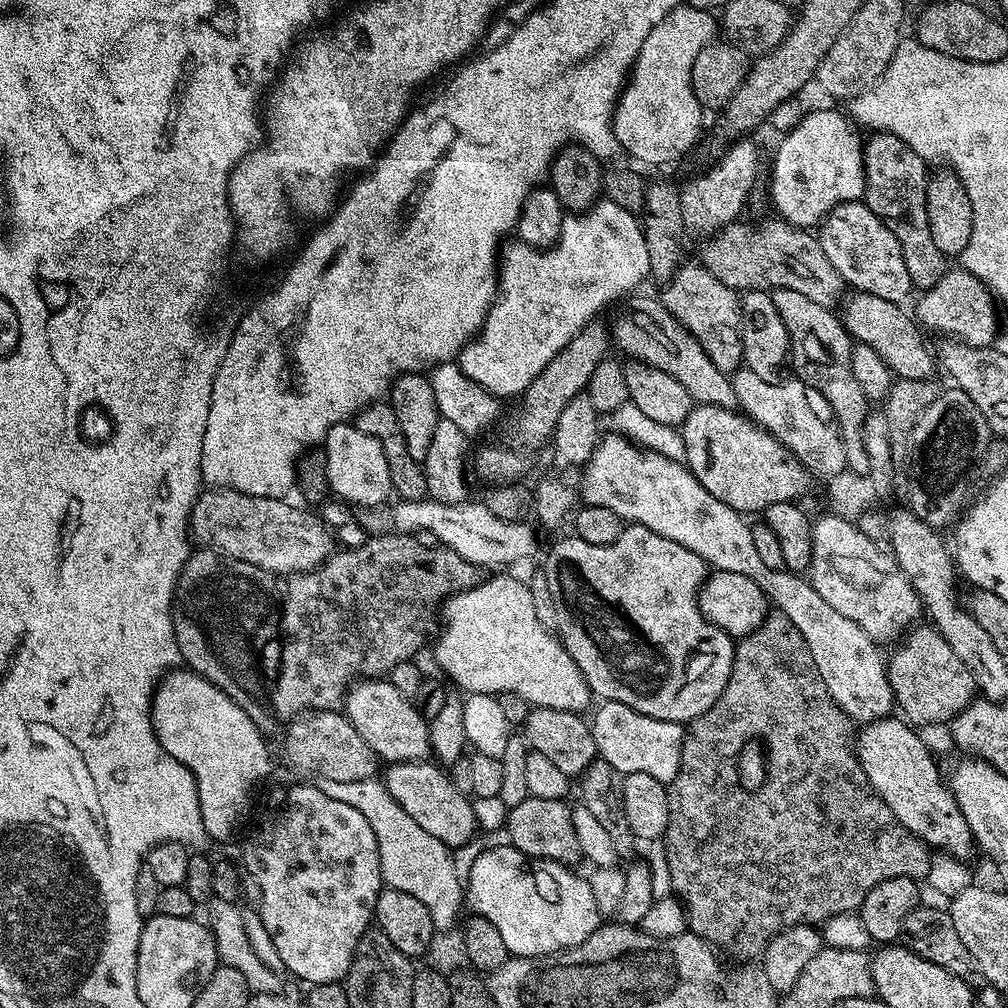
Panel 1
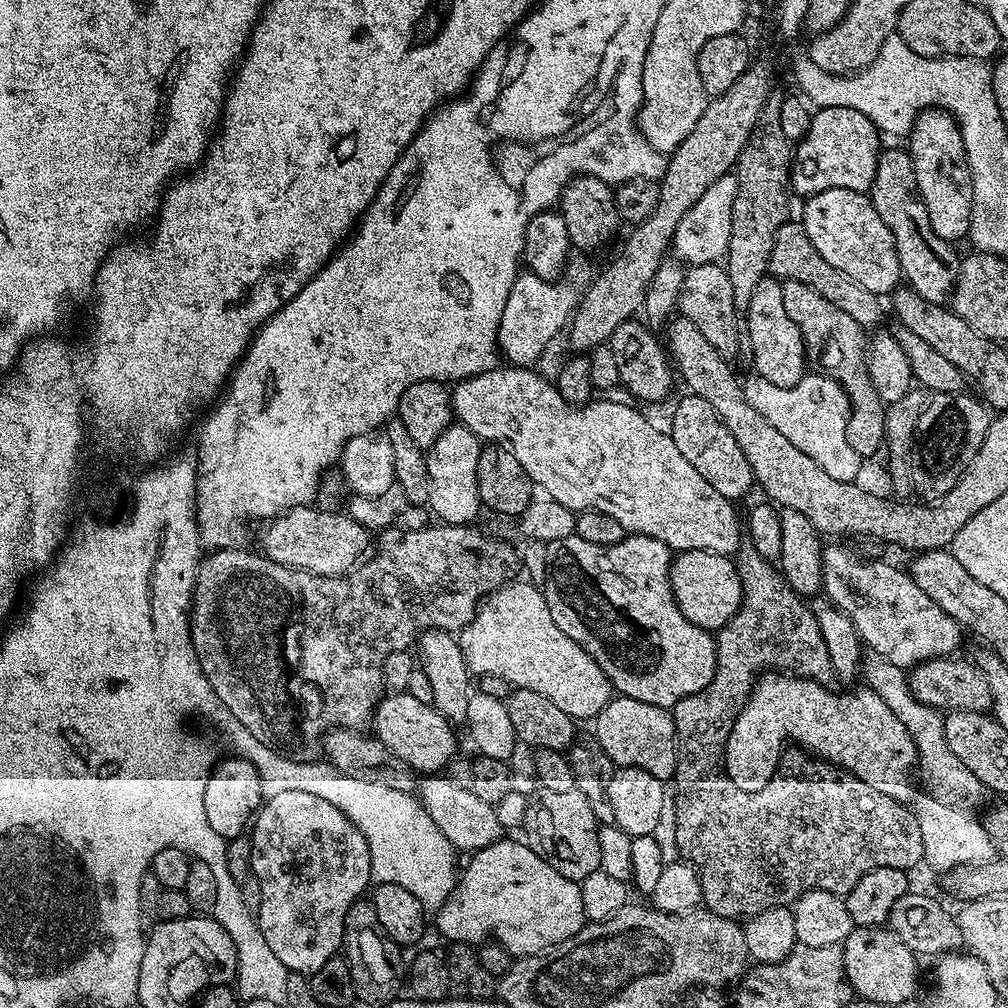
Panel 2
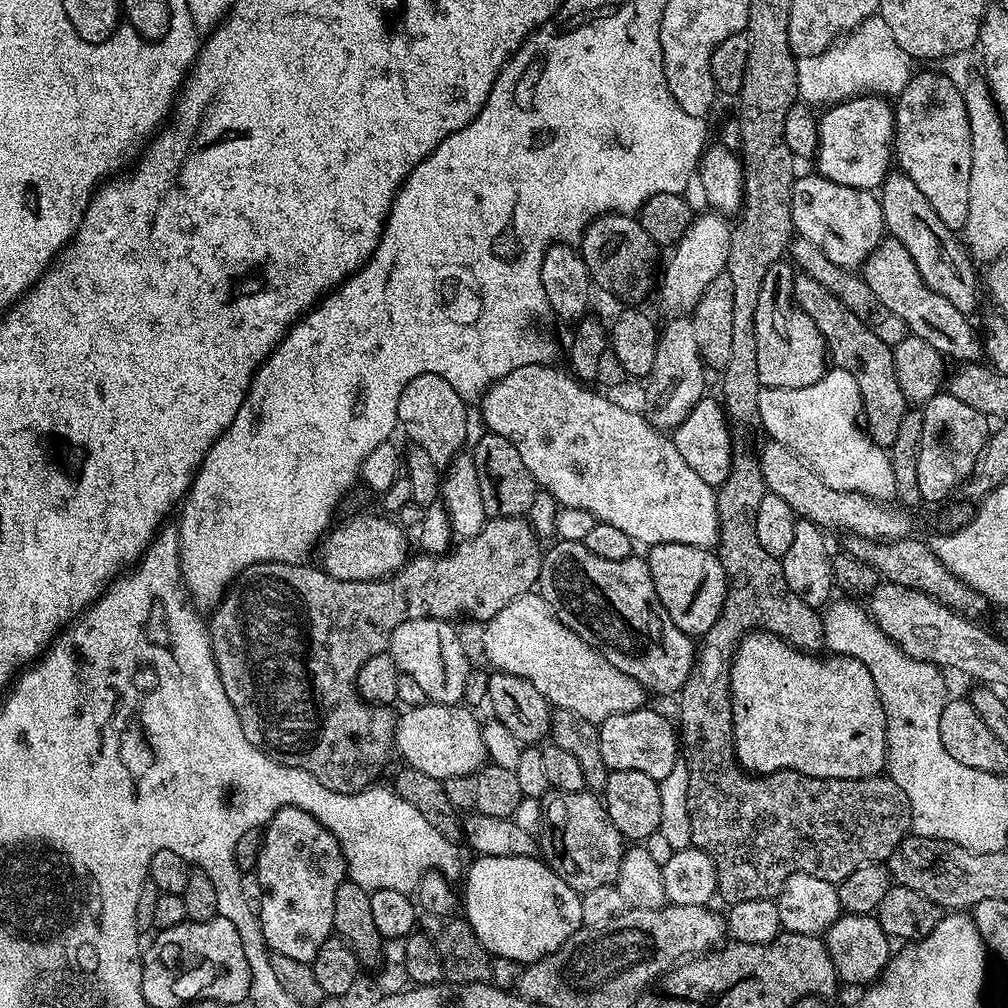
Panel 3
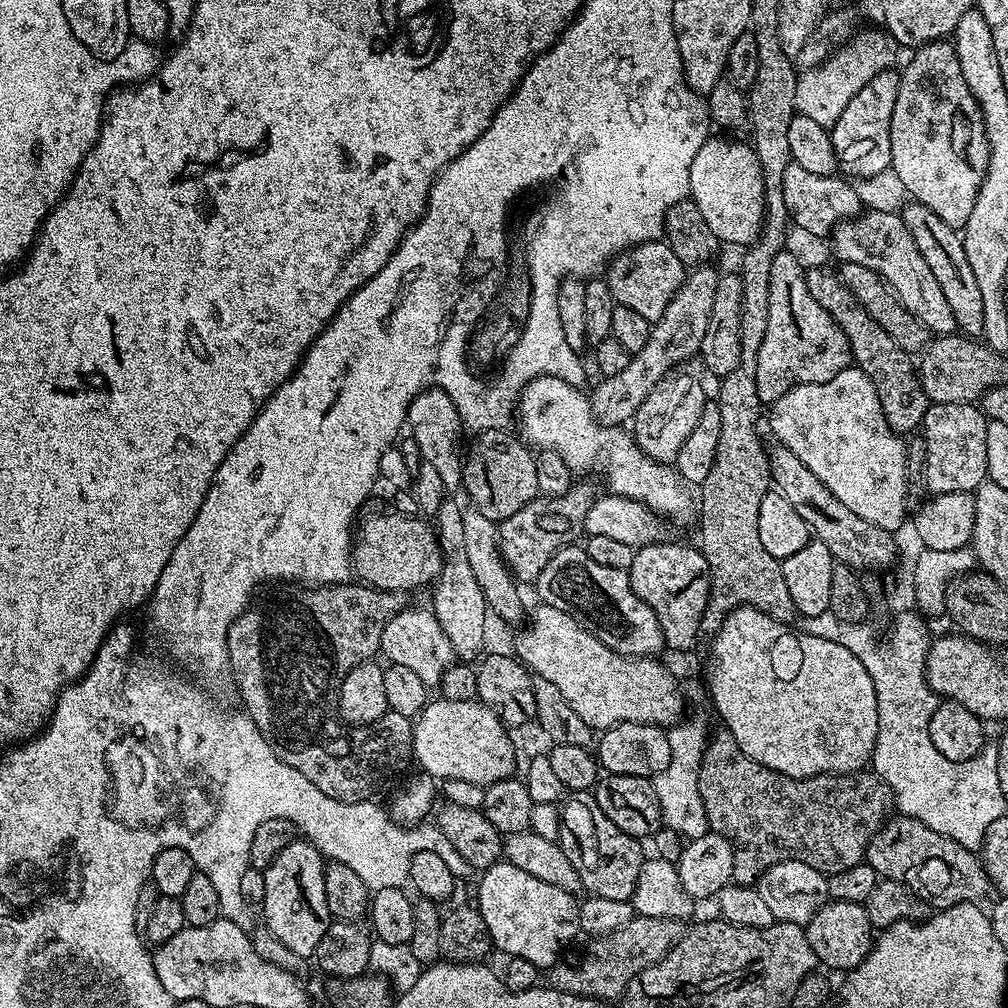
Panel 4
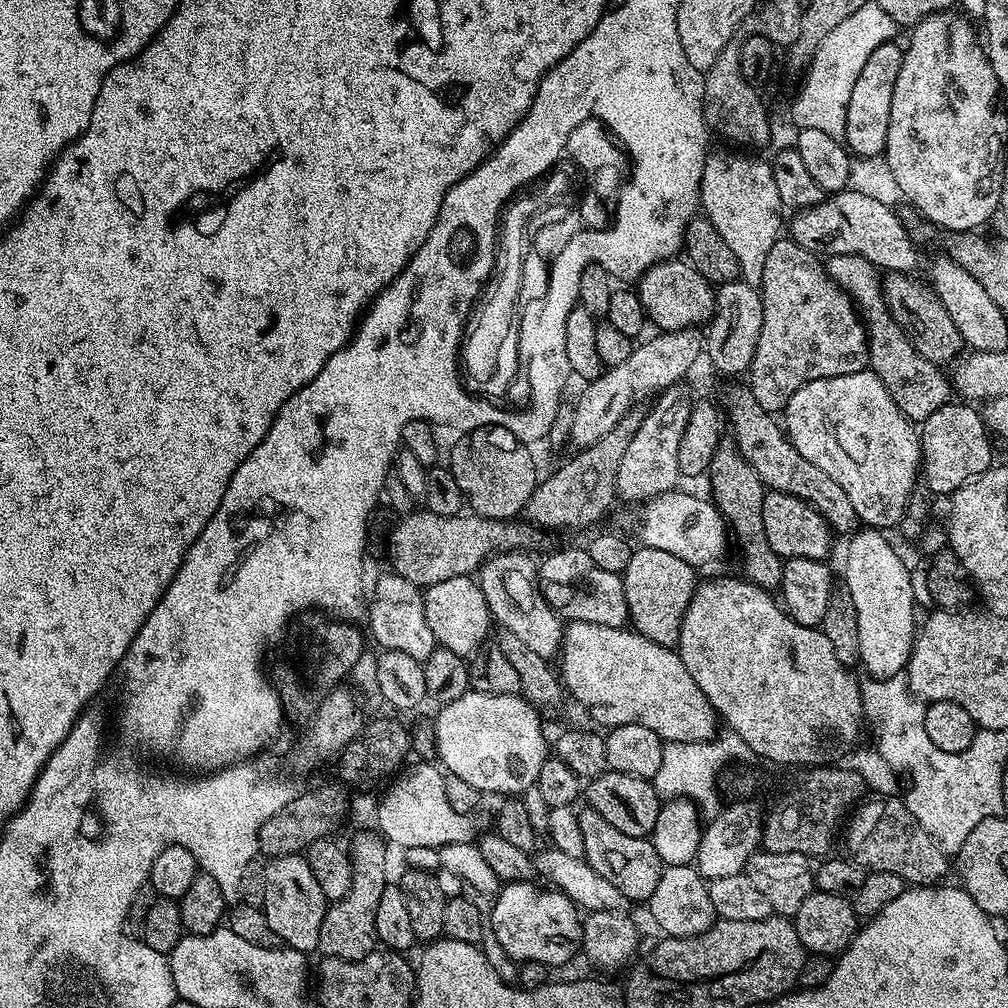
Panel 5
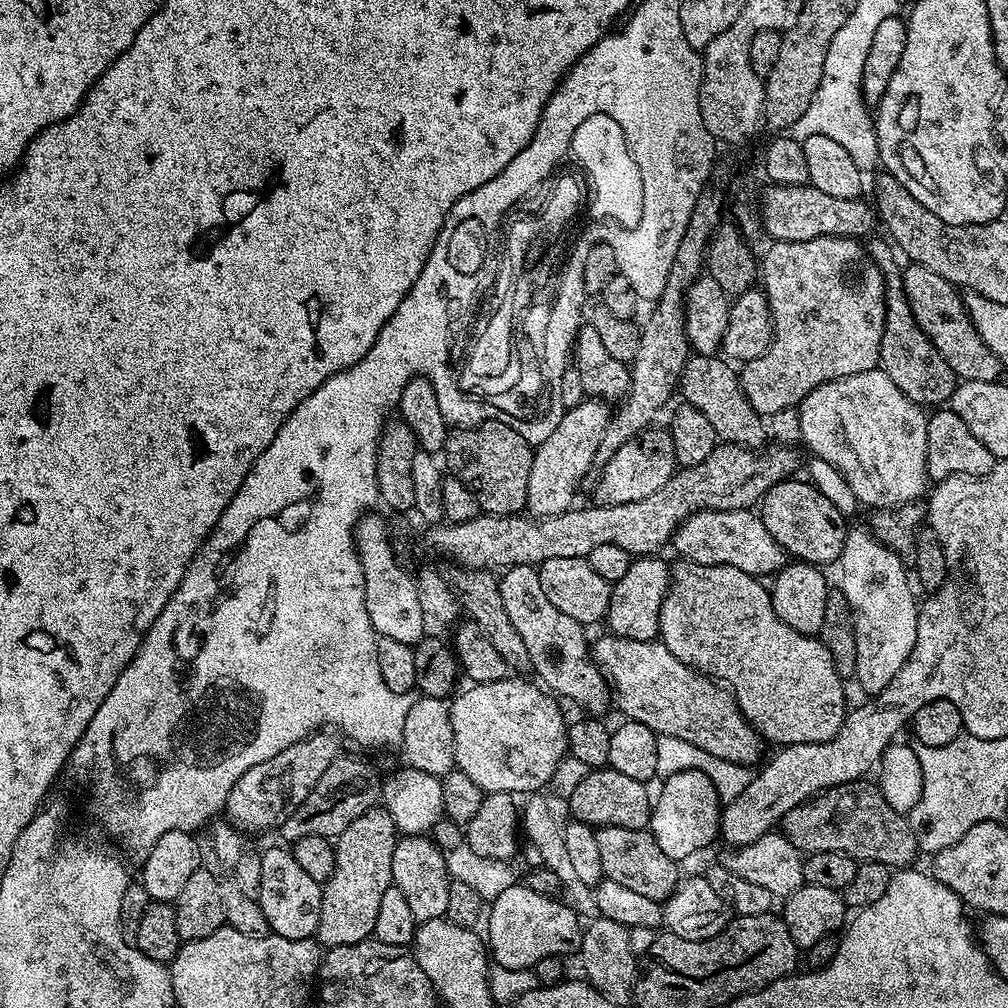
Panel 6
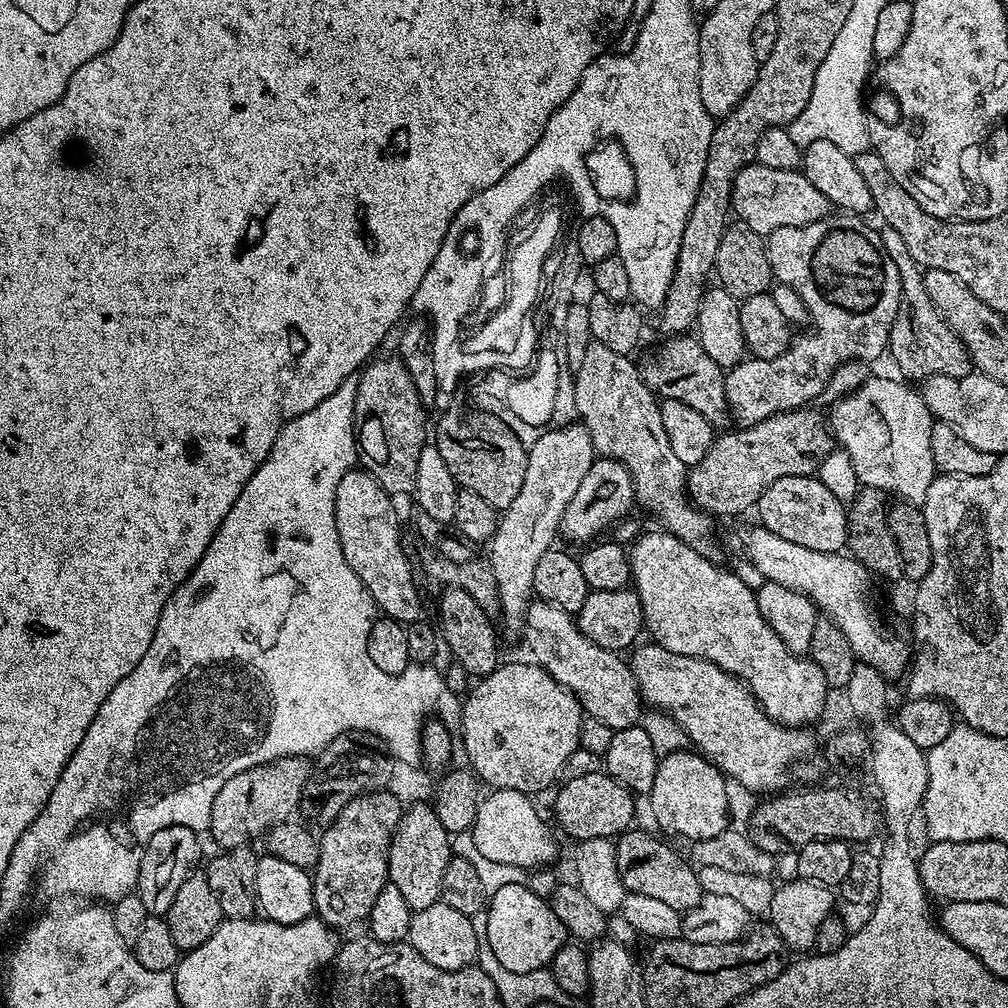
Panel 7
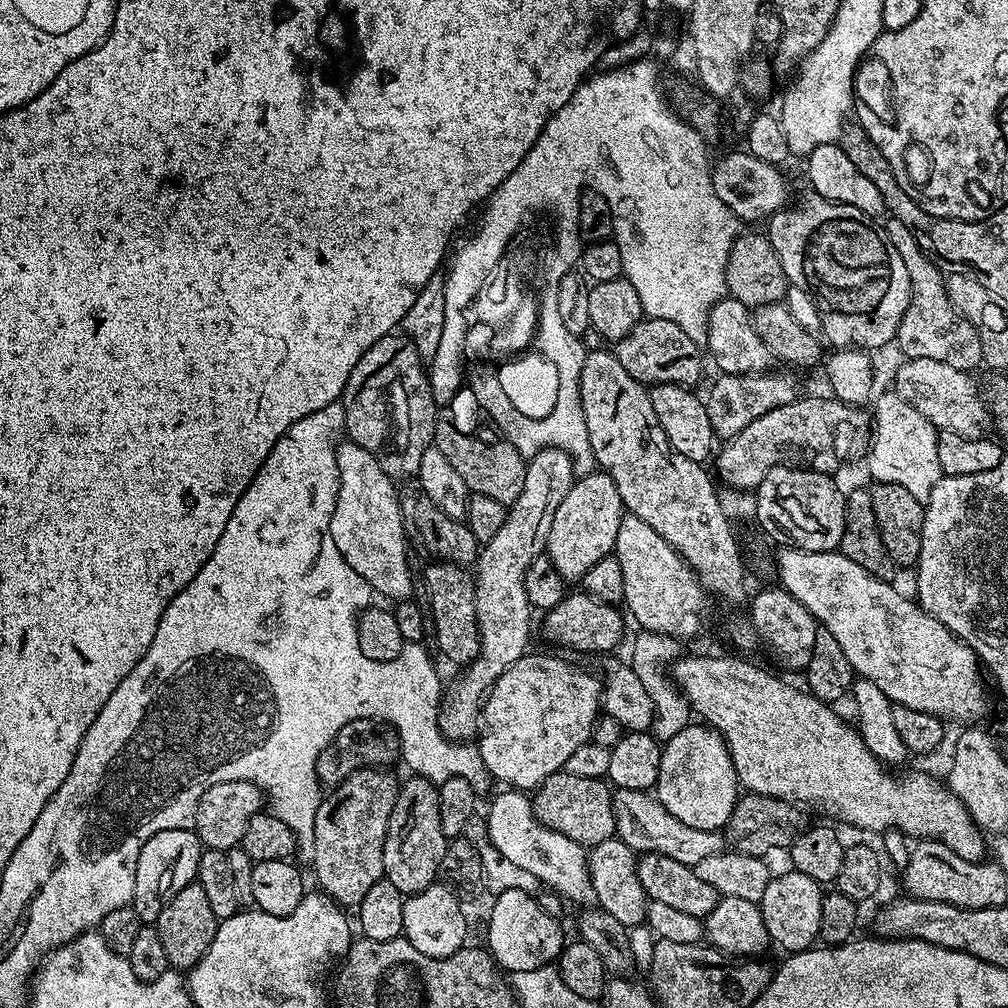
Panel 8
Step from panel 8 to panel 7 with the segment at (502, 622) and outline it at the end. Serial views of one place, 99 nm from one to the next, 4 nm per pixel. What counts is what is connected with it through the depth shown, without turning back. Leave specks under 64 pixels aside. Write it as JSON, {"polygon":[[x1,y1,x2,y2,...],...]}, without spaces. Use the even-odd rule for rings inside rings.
{"polygon":[[576,422,566,428,551,428,528,448,526,478,522,478,522,490,518,490,518,498,514,498,514,502,510,502,510,506,499,513,496,533,490,541,490,567,496,579,498,612,499,615,504,615,504,624,512,632,519,633,524,627,524,613,528,611,528,605,534,596,532,583,538,558,542,558,542,554,546,554,557,543,562,514,566,514,566,506,570,506,570,498,574,498,582,478,586,478,586,470,590,470,593,459,590,434]]}

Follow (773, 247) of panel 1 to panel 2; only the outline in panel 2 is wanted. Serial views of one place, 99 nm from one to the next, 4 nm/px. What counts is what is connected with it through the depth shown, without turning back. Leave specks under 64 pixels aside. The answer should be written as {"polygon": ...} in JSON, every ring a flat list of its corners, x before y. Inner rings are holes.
{"polygon":[[789,222,780,227,774,238,774,250,770,254,768,272,781,282,797,280,810,286,810,290,818,290,818,294,822,294,822,298,826,298,826,302,834,302,834,306,838,306,838,310,850,314,850,318,854,318,854,322,858,322,860,327,865,330,878,327,880,319,884,316,884,308,880,305,883,304,881,297,876,296,870,290,862,290,862,286,858,286,858,282,854,282,850,278,846,278,846,274,834,270,830,266,830,262,826,262,826,258,822,258,822,254,818,254,818,250,814,250,814,242,810,242,810,238,806,238,803,223]]}

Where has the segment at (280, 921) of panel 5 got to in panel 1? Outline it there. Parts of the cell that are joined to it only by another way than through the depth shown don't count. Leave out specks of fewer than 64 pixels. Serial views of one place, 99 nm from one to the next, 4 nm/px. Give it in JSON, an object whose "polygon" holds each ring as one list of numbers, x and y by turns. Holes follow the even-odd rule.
{"polygon":[[315,783,296,784,293,788,288,788,276,800,276,805,265,814,260,820,260,825,252,832,252,837,248,840,248,845,244,848,244,864,248,867,247,875,254,882,258,882,261,887,261,906,259,913,262,922,265,923,266,931,270,934,270,939,274,942,278,955,282,958,285,969,293,972,300,980,305,980,312,986,322,984,334,984,343,981,347,976,352,960,356,956,356,947,362,938,362,934,367,932,373,923,376,914,376,903,378,894,384,884,384,879,380,873,380,855,378,854,378,842,374,838,374,830,370,830,370,822,354,806,346,806,346,802,338,802,338,798,330,798]]}

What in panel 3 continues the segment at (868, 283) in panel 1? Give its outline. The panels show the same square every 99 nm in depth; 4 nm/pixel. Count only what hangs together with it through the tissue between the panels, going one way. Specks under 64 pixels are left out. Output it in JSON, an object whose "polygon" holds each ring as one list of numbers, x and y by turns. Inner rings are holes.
{"polygon":[[819,174,811,175,797,175,794,182,790,210,795,235,813,244,834,266,859,269,886,236,877,193,867,188,842,186]]}

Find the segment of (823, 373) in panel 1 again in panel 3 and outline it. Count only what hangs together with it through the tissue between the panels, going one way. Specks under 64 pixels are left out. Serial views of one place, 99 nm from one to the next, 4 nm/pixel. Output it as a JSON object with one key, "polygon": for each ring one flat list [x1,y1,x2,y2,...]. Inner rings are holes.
{"polygon":[[800,274,792,281,792,299,824,336,826,356,835,367,846,370,858,384,862,401,862,424,879,448,891,449,906,411,906,401,892,371,892,348,884,344,830,290,817,280]]}

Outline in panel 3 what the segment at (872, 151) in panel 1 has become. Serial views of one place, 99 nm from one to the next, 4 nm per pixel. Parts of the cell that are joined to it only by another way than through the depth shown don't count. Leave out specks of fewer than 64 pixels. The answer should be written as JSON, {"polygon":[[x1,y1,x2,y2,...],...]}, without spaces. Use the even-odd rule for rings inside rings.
{"polygon":[[889,171,878,189,878,199,882,206,887,235,891,239,900,240,902,246,910,252,910,258,914,260,922,282,926,282,926,286,930,286,934,294,942,294,942,298,947,298,950,306,958,306,958,310,972,314,976,308,978,268,961,237,948,228,938,218,938,214,934,214,934,206,926,202,922,190,918,190,918,186,910,182,905,172]]}

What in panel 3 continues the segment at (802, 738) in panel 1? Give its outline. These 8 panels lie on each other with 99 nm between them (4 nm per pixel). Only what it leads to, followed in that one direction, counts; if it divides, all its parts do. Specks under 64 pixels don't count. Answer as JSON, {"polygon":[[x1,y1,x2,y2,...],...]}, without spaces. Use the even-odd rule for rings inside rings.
{"polygon":[[748,452,733,455,732,469,726,477,723,484,719,485,716,494,716,509,718,510,718,518,720,519,720,535,718,537,718,555,720,564,724,568,724,579,726,581,726,591,724,594,724,605,720,611,718,622,714,622,714,626,710,626,710,630,706,630,706,634,699,641,696,649,696,660,692,664,692,669,688,675,688,681,680,688,678,699,680,699,680,724,678,720,678,736,688,747,688,757,686,763,688,766,688,808,692,811,690,814,690,826,692,827,692,844,704,851,714,862,716,867,716,891,719,899,728,900,729,905,737,904,738,902,746,902,747,900,766,900,775,897,779,893,780,888,784,885,784,879,792,876,795,872,802,874,814,874,814,878,822,878,826,882,837,885,840,881,845,880,850,874,854,874,854,870,858,870,867,864,878,864,887,861,892,855,892,851,902,843,904,837,910,832,910,817,908,814,908,803,906,802,906,794,902,794,902,790,897,784,885,782,885,784,876,784,880,782,861,782,858,780,823,780,822,778,814,778,813,776,803,776,801,772,774,772,771,774,761,775,759,778,753,778,751,775,745,774,743,771,737,770,734,767,734,745,732,743,732,694,730,691,730,669,732,666,732,658,736,650,736,645,744,639,750,632,757,630,768,632,772,636,779,636,781,640,785,640,787,644,801,650,816,650,821,647,824,631,820,625,822,619,821,613,817,611,813,605,806,603,801,596,795,596,788,588,788,584,784,581,784,570,779,559,770,557,764,553,762,546,758,546,756,538,756,510,758,502,762,502,762,498,766,494,764,487,764,479,762,478,762,470,760,469,760,461,755,455,752,456]]}

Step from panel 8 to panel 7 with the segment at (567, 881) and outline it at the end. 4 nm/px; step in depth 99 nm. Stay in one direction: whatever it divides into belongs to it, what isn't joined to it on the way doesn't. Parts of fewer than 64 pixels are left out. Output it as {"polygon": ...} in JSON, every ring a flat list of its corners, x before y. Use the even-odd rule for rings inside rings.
{"polygon":[[498,788,487,793,479,801,476,820,471,826,474,846,493,862,513,864,525,870,540,868,556,856,556,840,544,825,545,818,536,808,533,797,527,792]]}

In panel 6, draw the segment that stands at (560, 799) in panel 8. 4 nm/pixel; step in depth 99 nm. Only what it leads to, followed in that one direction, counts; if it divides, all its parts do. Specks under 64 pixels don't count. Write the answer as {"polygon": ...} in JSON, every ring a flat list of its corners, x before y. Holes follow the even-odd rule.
{"polygon":[[605,766,589,771,588,776,582,778,574,794,567,798,568,811,571,819,591,824,595,829,610,826,647,829,654,801,651,795,648,797,648,790,648,784,638,782,627,774,618,774,618,770]]}

